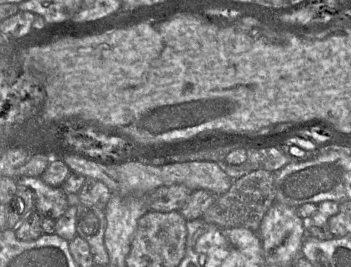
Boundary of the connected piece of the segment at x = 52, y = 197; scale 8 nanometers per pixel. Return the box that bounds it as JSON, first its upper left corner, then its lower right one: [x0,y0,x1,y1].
[16,176,73,219]

